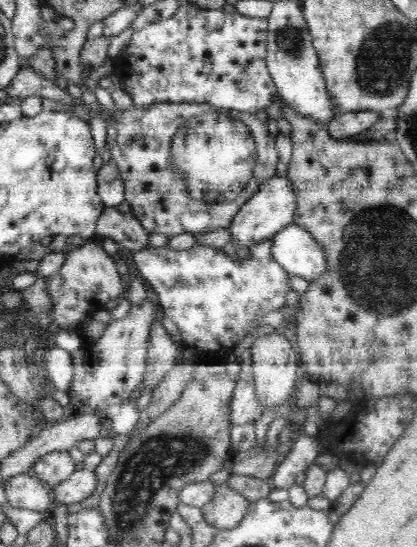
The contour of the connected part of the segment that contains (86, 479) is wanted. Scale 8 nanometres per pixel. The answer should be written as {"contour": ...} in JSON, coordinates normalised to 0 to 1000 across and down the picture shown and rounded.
{"contour":[[[206,856],[182,859],[163,870],[163,876],[127,892],[134,916],[158,923],[216,909],[230,894],[235,894],[230,863]]]}

